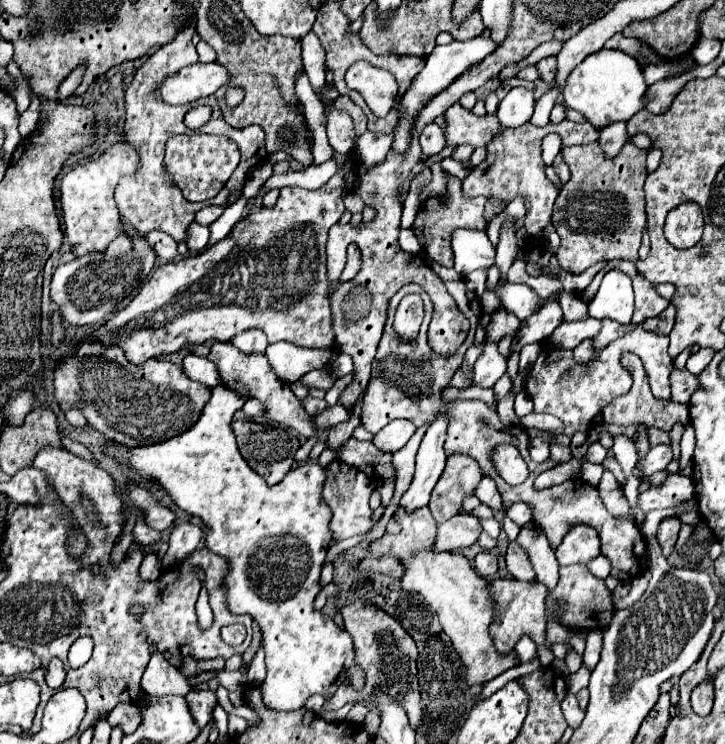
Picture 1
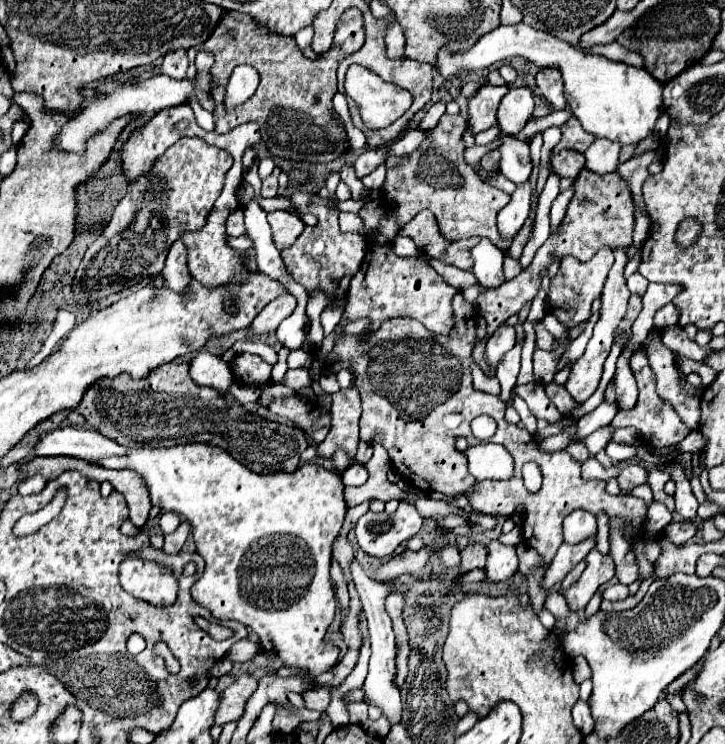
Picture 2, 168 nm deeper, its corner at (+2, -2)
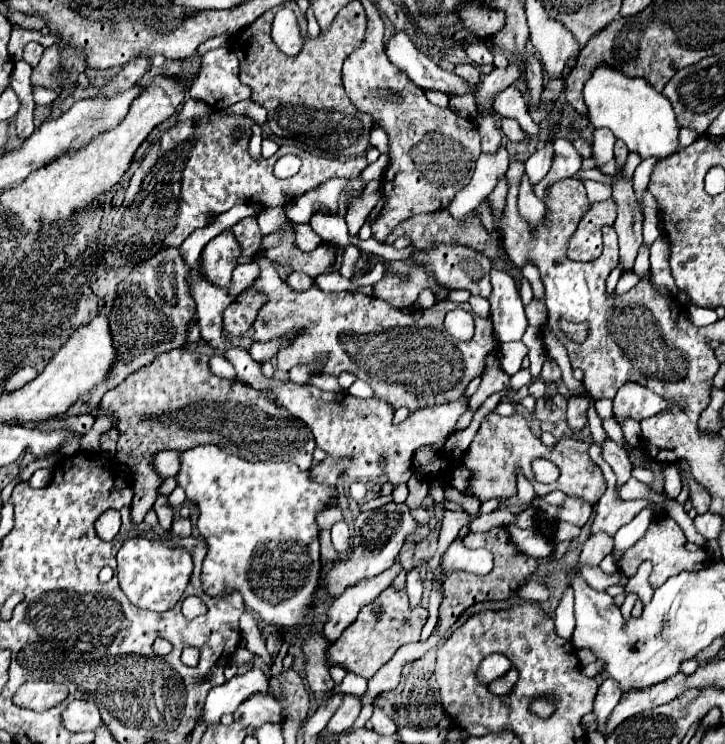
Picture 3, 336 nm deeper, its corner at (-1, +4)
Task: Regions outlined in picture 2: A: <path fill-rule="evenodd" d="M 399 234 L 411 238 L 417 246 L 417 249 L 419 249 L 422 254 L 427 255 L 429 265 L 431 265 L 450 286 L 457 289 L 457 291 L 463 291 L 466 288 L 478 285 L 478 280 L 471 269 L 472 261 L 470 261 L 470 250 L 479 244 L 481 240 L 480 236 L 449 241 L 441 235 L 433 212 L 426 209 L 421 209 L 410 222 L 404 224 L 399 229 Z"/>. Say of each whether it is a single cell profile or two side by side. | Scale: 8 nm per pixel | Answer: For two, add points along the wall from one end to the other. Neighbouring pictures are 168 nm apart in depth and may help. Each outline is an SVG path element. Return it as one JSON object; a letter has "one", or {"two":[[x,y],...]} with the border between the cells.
{"A":{"two":[[427,259],[438,259],[454,267],[470,269]]}}

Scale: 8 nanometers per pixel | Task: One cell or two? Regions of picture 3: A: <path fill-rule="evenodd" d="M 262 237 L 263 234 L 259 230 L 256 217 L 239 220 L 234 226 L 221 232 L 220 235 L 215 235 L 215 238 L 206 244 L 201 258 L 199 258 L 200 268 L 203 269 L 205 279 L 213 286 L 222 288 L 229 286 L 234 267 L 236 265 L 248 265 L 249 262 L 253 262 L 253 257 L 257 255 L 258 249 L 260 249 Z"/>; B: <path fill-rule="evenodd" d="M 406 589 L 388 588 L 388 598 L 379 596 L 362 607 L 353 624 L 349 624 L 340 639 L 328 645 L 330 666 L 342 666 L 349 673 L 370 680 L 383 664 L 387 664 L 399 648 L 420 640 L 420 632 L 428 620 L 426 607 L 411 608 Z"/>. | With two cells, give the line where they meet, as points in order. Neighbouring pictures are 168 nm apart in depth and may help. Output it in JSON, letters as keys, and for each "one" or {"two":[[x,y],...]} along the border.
{"A":{"two":[[229,228],[239,248],[237,264]]},"B":"one"}

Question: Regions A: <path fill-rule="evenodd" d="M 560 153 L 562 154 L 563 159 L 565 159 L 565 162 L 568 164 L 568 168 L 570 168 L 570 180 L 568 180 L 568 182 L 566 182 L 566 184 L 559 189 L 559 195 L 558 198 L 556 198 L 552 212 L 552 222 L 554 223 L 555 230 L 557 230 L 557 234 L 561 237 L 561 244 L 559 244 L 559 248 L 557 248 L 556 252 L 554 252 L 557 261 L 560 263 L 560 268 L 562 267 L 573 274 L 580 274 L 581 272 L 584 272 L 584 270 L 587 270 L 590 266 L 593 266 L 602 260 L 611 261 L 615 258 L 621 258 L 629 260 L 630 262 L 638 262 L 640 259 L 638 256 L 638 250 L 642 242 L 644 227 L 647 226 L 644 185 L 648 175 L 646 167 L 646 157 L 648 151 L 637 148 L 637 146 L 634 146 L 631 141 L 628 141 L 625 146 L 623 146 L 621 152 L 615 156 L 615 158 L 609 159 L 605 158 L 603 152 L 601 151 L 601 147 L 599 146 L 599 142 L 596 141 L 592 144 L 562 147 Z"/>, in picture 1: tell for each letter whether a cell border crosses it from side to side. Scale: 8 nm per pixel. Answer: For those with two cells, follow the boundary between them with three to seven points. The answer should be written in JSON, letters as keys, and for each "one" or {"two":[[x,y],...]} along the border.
{"A":"one"}

